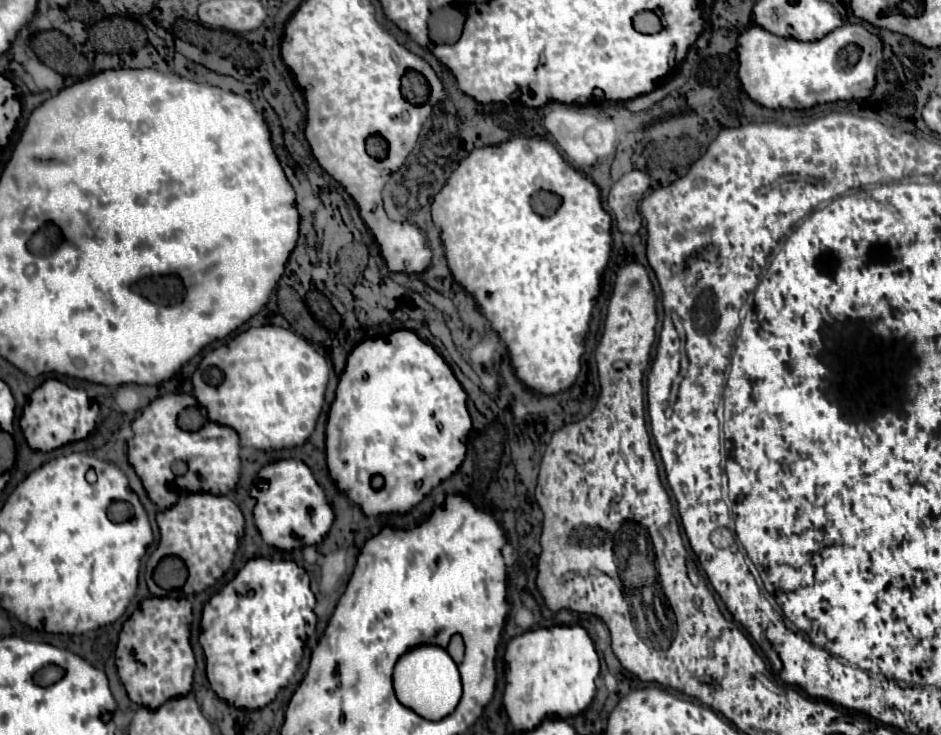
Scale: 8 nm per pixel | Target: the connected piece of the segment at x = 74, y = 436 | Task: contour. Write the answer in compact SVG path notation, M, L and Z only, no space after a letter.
M47 379L29 395L21 417L21 429L31 449L53 451L65 443L87 438L95 428L97 415L99 405L91 401L83 389L71 389L59 379Z

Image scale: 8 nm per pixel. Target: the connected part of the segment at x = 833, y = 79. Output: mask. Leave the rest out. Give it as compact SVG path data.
M751 25L739 37L739 71L743 91L759 105L767 109L811 109L813 105L833 103L833 101L853 101L867 99L875 87L875 69L881 59L881 39L871 35L861 25L843 25L815 43L801 43L795 39L777 37L761 27Z

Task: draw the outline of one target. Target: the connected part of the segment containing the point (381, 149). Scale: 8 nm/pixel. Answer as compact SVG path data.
M371 135L371 137L367 137L367 153L369 153L373 159L385 159L385 155L387 155L387 143L383 141L381 135Z

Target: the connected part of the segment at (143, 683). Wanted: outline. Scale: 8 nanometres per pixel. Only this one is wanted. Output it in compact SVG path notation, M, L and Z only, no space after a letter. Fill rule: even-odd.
M147 597L125 621L115 649L115 665L133 703L157 709L167 699L191 691L195 671L195 657L189 643L191 619L191 603L187 599Z

